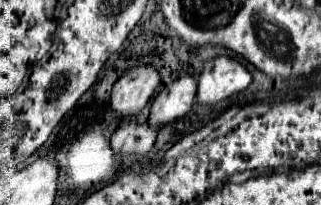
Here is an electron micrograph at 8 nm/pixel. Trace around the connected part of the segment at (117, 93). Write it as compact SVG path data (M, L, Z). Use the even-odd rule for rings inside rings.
M138 65L130 71L126 71L116 83L114 83L114 89L112 89L112 109L116 113L122 115L122 119L136 119L140 109L148 103L148 99L152 97L152 93L156 91L160 83L160 73L152 67L152 65Z

